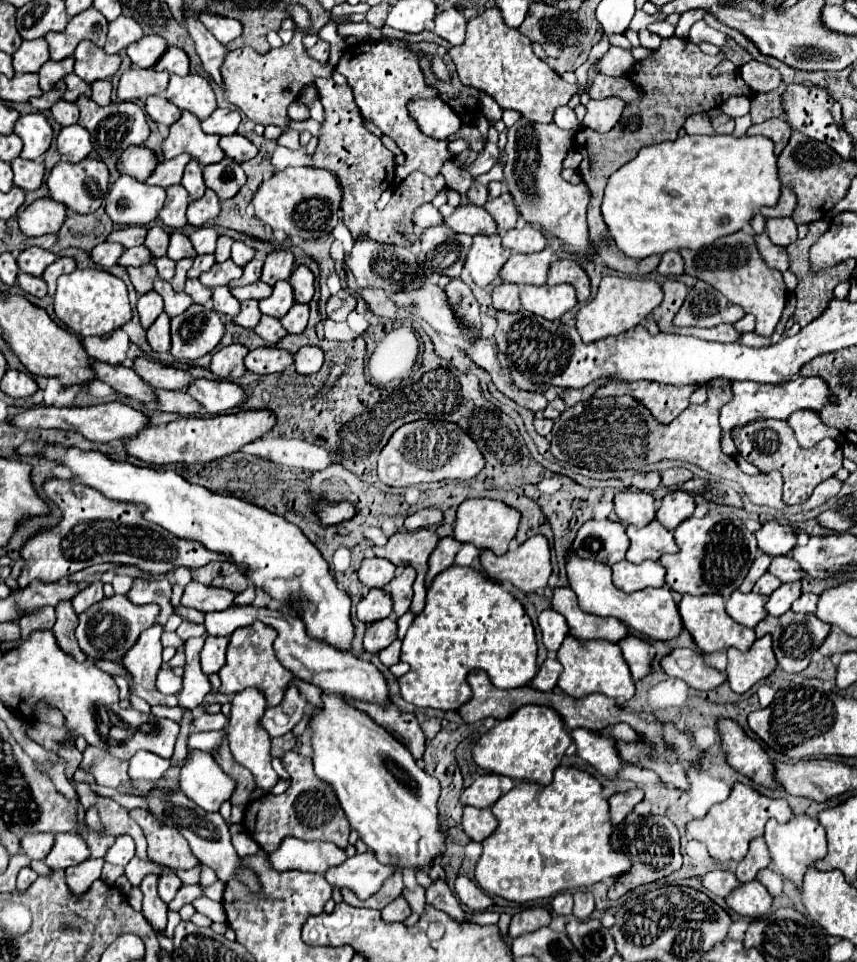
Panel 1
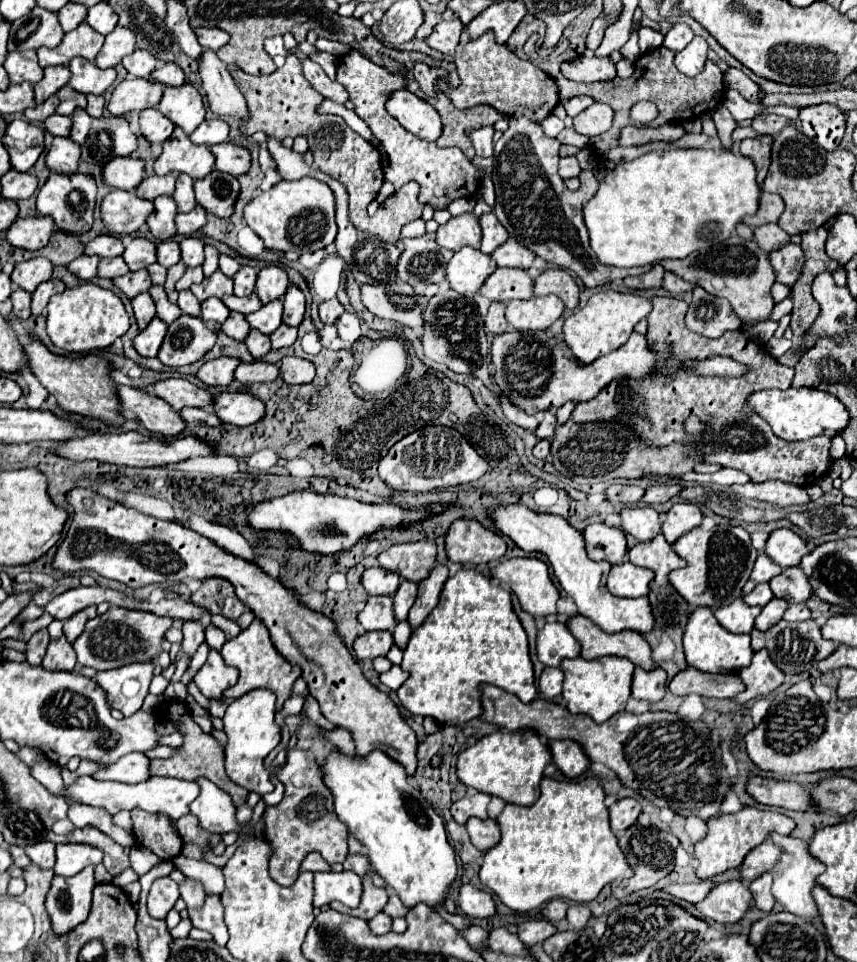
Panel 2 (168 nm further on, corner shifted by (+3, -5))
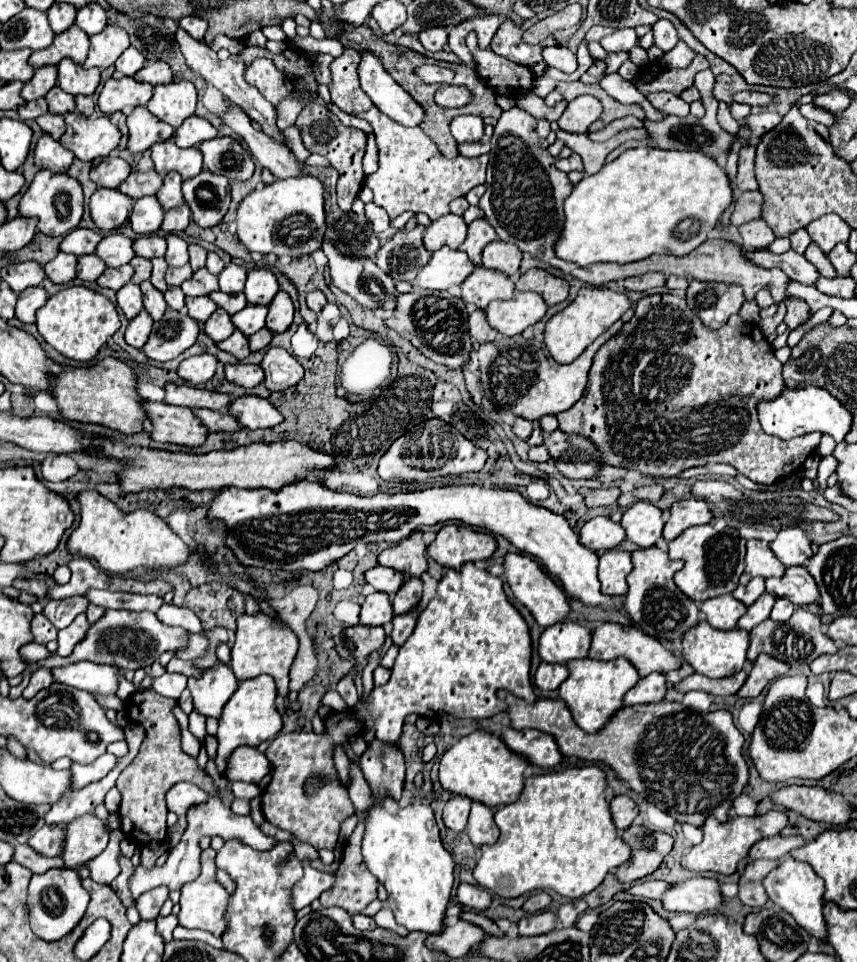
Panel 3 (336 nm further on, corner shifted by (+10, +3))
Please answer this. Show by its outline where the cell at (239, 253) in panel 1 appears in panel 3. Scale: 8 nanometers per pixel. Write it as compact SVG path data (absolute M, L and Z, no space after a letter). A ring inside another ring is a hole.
M208 252L208 260L206 260L206 268L212 272L212 274L220 274L224 270L224 262L220 260L220 256L216 252Z

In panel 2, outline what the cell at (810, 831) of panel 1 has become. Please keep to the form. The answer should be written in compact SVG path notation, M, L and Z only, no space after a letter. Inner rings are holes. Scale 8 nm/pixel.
M771 834L771 840L783 850L781 854L781 860L777 862L777 866L771 870L773 874L773 884L771 884L771 892L775 896L775 900L791 914L795 916L801 916L803 920L813 920L813 918L819 918L819 910L815 906L815 900L811 896L811 890L817 886L817 876L821 872L825 872L825 866L815 860L805 842L799 840L799 838L793 838L793 836L779 836L779 834Z

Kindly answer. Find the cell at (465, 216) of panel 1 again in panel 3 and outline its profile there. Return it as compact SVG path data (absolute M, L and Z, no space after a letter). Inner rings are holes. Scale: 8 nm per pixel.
M446 214L438 220L434 220L426 232L424 232L424 246L428 250L438 250L442 246L458 248L466 240L466 230L468 224L464 222L462 216L456 214Z

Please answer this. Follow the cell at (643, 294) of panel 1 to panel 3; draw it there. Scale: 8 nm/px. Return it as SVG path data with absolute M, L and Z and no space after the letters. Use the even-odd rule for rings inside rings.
M586 286L580 288L578 296L574 302L570 302L562 312L554 314L548 324L546 324L546 346L552 354L552 358L560 364L568 364L574 362L584 350L586 346L590 346L600 334L604 334L616 320L622 318L622 314L632 306L630 298L622 292L610 290L610 288L596 288L596 286Z

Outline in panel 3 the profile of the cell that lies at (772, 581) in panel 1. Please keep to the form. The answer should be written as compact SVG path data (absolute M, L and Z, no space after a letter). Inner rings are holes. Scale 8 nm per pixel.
M752 578L746 586L738 586L732 596L734 596L736 600L744 602L746 606L750 606L750 604L754 604L762 594L764 594L764 580L762 580L762 578Z

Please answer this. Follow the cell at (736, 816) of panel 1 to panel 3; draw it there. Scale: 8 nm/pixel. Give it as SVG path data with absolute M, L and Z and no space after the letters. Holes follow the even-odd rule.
M770 810L762 816L736 816L726 822L718 822L714 816L708 816L702 826L704 840L698 846L690 848L690 852L682 858L682 866L692 872L710 870L710 872L732 874L738 868L738 862L748 858L748 850L754 842L758 842L760 838L776 836L786 826L786 822L788 822L786 812L780 812L780 810Z

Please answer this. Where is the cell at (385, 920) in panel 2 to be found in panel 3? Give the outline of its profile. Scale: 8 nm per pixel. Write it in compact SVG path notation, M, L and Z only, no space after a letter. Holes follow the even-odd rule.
M356 914L356 916L352 918L352 922L354 922L354 926L356 926L358 930L374 930L374 928L376 928L376 922L374 922L372 916Z

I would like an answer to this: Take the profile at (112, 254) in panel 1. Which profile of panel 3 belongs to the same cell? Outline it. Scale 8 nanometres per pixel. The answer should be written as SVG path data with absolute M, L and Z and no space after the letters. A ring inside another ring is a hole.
M60 252L54 260L50 260L44 270L46 270L46 276L56 282L56 284L66 284L70 280L76 278L76 266L78 266L78 256L74 254L66 254L66 252Z

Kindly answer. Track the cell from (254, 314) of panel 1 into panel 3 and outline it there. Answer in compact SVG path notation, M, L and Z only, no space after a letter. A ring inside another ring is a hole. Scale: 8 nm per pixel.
M218 308L218 310L206 320L206 326L204 326L204 332L206 332L214 342L226 340L234 330L236 330L236 326L232 324L232 318L230 318L230 314L228 314L224 308Z

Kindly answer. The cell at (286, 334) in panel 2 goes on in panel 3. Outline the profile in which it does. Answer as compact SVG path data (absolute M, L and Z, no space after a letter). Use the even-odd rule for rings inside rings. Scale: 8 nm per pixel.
M262 328L258 334L252 334L252 336L250 336L250 350L256 352L256 350L266 348L266 346L270 344L272 336L274 336L274 334L272 334L268 328Z

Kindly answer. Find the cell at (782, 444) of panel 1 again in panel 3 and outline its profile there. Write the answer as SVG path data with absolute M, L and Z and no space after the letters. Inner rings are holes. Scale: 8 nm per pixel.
M652 294L652 296L644 296L638 304L636 304L636 314L634 318L624 324L622 334L614 336L612 340L608 340L598 354L594 356L594 364L590 368L590 376L588 376L588 386L586 392L582 394L582 398L566 412L558 414L558 428L570 434L582 434L586 438L590 438L600 450L602 450L602 460L606 464L612 466L626 466L628 470L638 470L642 474L648 476L678 476L682 470L692 468L692 466L704 466L710 462L726 462L730 466L734 466L740 474L748 476L752 482L756 484L776 484L780 478L784 476L792 476L796 472L802 470L806 458L818 448L822 434L820 432L810 432L792 440L780 440L776 436L768 436L764 434L764 430L760 428L758 422L758 414L756 414L756 402L758 398L774 398L778 396L778 392L784 388L784 380L782 380L782 364L776 360L772 346L768 344L768 340L764 338L764 334L760 332L760 328L756 324L748 324L742 322L740 316L732 316L722 328L718 330L708 330L702 326L702 322L698 320L698 316L694 316L694 312L690 312L686 308L686 300L674 294Z

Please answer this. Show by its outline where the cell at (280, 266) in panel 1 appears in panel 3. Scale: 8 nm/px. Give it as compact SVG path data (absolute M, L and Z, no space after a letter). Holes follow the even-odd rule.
M254 268L248 272L248 282L244 288L248 304L270 304L278 290L280 286L272 270Z

